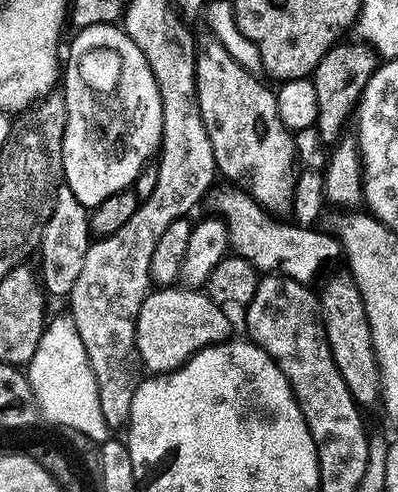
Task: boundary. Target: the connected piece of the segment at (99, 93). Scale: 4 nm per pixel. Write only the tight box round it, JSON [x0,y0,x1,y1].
[63,23,163,209]

